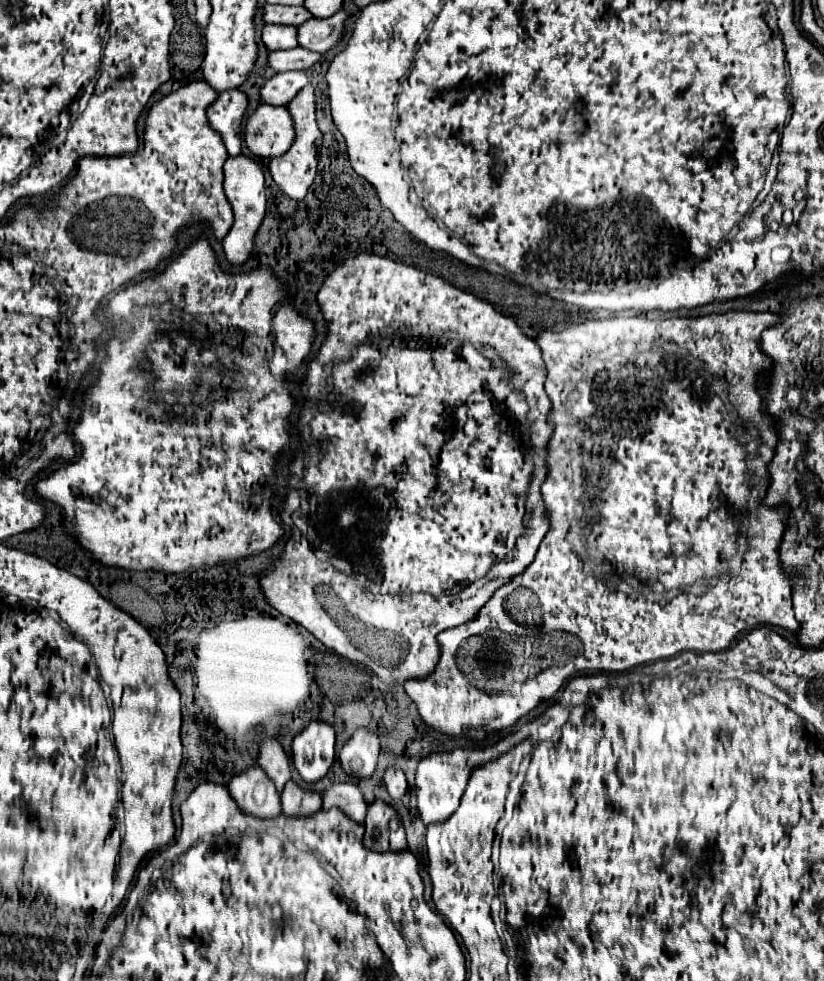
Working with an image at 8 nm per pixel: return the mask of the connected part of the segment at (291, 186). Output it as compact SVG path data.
M309 84L289 104L285 104L289 108L289 114L293 116L293 126L295 126L295 132L297 132L297 140L293 140L293 146L289 148L289 152L285 152L277 158L271 158L269 164L267 164L267 170L269 170L271 178L275 180L275 184L279 186L279 190L295 202L301 202L307 196L309 186L313 184L315 174L317 174L315 156L321 148L321 132L315 124L315 106L313 104L315 104L315 96L313 96L313 88Z

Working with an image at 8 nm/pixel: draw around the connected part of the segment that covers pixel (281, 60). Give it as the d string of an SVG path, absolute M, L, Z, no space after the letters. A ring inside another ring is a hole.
M291 48L291 50L279 50L279 52L269 52L267 64L275 72L287 72L287 70L307 70L311 68L321 54L309 52L305 48Z

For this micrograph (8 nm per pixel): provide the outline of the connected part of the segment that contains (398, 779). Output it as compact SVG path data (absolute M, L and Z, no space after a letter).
M387 768L385 776L383 776L383 784L385 784L385 788L393 800L401 800L403 794L407 792L407 780L405 780L403 770Z

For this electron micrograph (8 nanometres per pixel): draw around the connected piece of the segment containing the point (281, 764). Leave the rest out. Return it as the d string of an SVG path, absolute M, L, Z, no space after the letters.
M265 738L261 742L255 766L259 766L271 778L271 782L279 792L283 790L285 782L291 778L291 760L275 738Z

